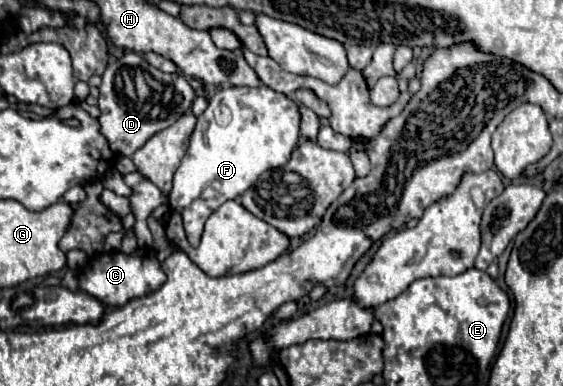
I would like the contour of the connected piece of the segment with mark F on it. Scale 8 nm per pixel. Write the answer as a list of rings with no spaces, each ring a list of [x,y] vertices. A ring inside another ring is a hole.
[[[260,85],[260,87],[228,87],[224,91],[218,91],[210,99],[208,109],[198,117],[196,129],[190,137],[190,147],[188,147],[188,151],[186,151],[186,155],[174,175],[174,187],[170,191],[170,207],[182,215],[186,237],[188,237],[190,245],[200,243],[206,219],[222,203],[240,197],[246,189],[250,189],[250,185],[254,185],[254,181],[264,171],[278,169],[278,167],[286,165],[286,161],[290,161],[294,147],[298,145],[298,139],[300,139],[300,111],[298,111],[298,105],[290,97],[286,97],[284,93],[278,93],[278,91],[264,87],[264,85]],[[220,105],[226,105],[230,109],[230,123],[228,125],[216,123],[214,111]]]

